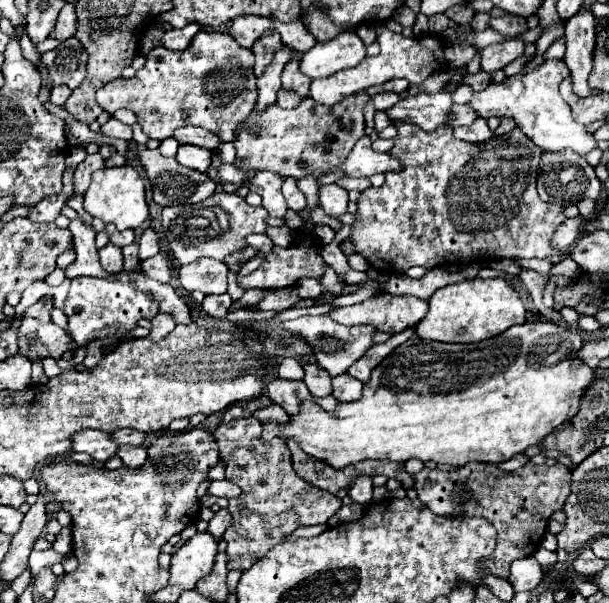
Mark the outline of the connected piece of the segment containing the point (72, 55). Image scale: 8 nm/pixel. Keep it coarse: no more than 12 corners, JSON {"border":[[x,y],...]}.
{"border":[[77,38],[41,60],[53,86],[75,90],[87,76],[87,52]]}

